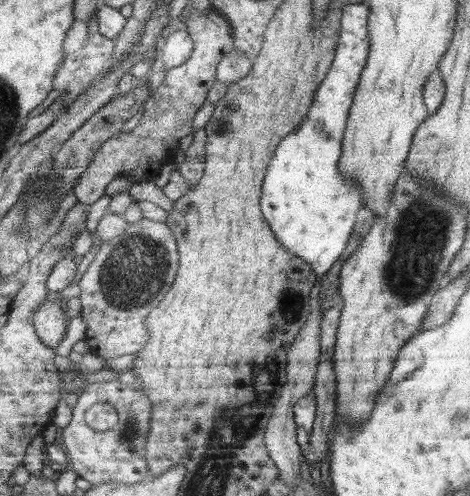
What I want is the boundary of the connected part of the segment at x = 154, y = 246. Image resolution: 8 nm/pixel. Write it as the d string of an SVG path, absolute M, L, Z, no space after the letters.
M144 218L132 223L124 235L104 240L87 272L82 276L83 295L82 317L88 323L87 342L92 346L92 353L103 358L114 359L121 355L137 354L152 339L149 316L166 300L170 287L174 284L179 267L177 243L167 222Z

